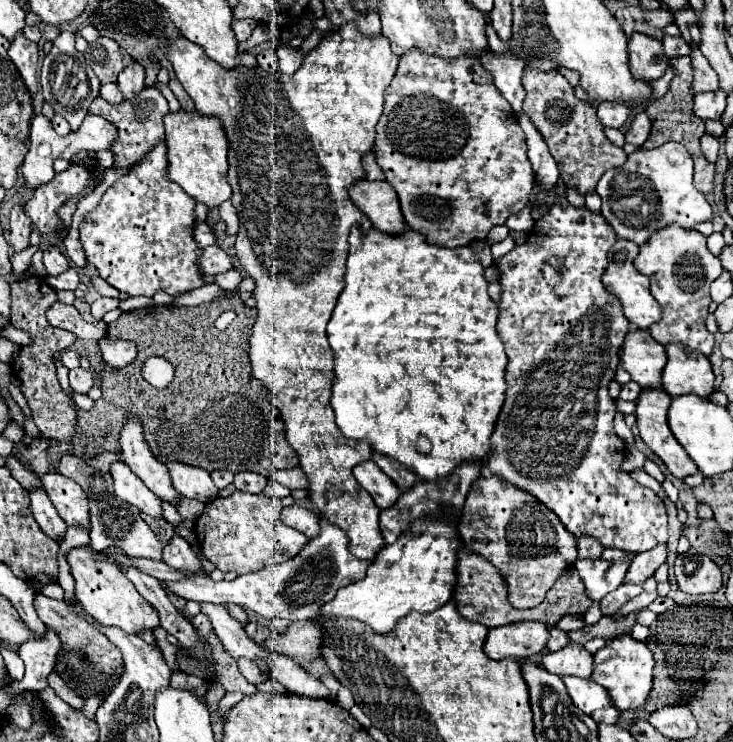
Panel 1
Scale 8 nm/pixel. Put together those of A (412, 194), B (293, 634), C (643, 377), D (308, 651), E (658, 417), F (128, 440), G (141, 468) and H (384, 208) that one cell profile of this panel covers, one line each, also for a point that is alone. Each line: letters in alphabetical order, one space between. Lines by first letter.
A
B D
C
E
F G
H

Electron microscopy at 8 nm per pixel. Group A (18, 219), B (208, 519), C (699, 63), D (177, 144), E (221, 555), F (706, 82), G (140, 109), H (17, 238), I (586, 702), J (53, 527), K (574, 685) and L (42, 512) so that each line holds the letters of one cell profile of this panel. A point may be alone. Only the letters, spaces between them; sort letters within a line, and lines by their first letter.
A H
B E
C F
D
G
I K
J L

